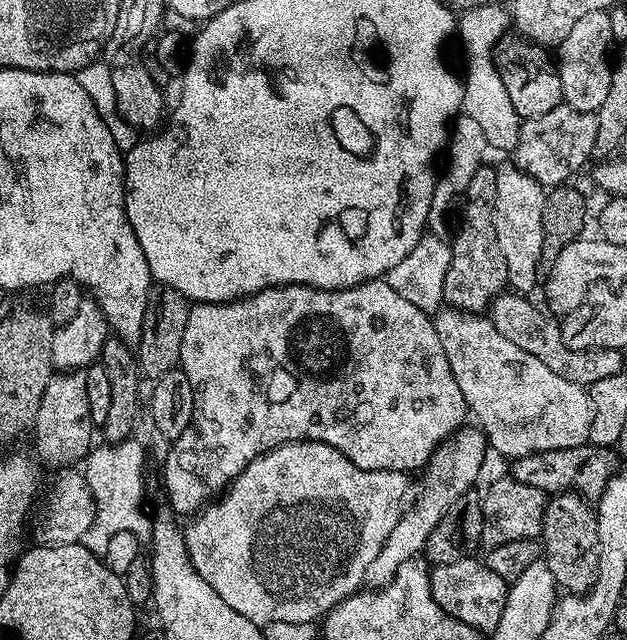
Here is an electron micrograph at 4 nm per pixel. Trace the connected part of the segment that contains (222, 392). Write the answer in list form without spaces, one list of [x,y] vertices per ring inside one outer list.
[[[386,279],[366,281],[348,289],[314,289],[312,285],[268,287],[256,293],[248,293],[245,297],[237,297],[233,301],[201,301],[192,304],[185,319],[185,336],[181,339],[179,365],[189,379],[189,387],[193,387],[193,419],[182,435],[176,441],[170,442],[168,449],[171,450],[163,461],[163,489],[167,492],[168,501],[166,504],[176,514],[198,514],[204,505],[220,496],[230,486],[235,476],[245,471],[250,461],[278,445],[287,445],[290,441],[320,441],[341,451],[341,455],[345,455],[345,459],[349,459],[357,467],[369,471],[407,473],[411,469],[422,470],[435,450],[462,422],[459,420],[469,413],[461,395],[461,387],[457,387],[457,379],[453,379],[449,359],[445,359],[445,347],[441,347],[441,339],[437,339],[434,320],[424,310],[413,307],[409,299],[397,295],[397,291],[389,287]]]

